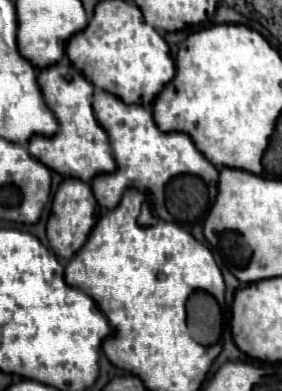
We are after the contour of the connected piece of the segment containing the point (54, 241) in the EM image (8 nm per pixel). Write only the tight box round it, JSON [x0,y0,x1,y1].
[47,179,97,261]

